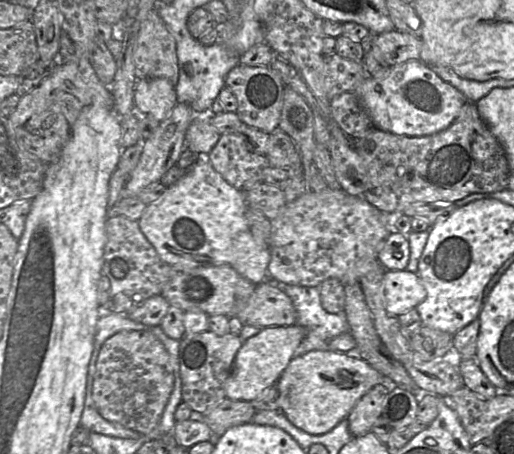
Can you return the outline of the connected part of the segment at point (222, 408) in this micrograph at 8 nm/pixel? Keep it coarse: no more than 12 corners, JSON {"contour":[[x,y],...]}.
{"contour":[[226,397],[201,414],[215,436],[251,422],[251,402]]}

